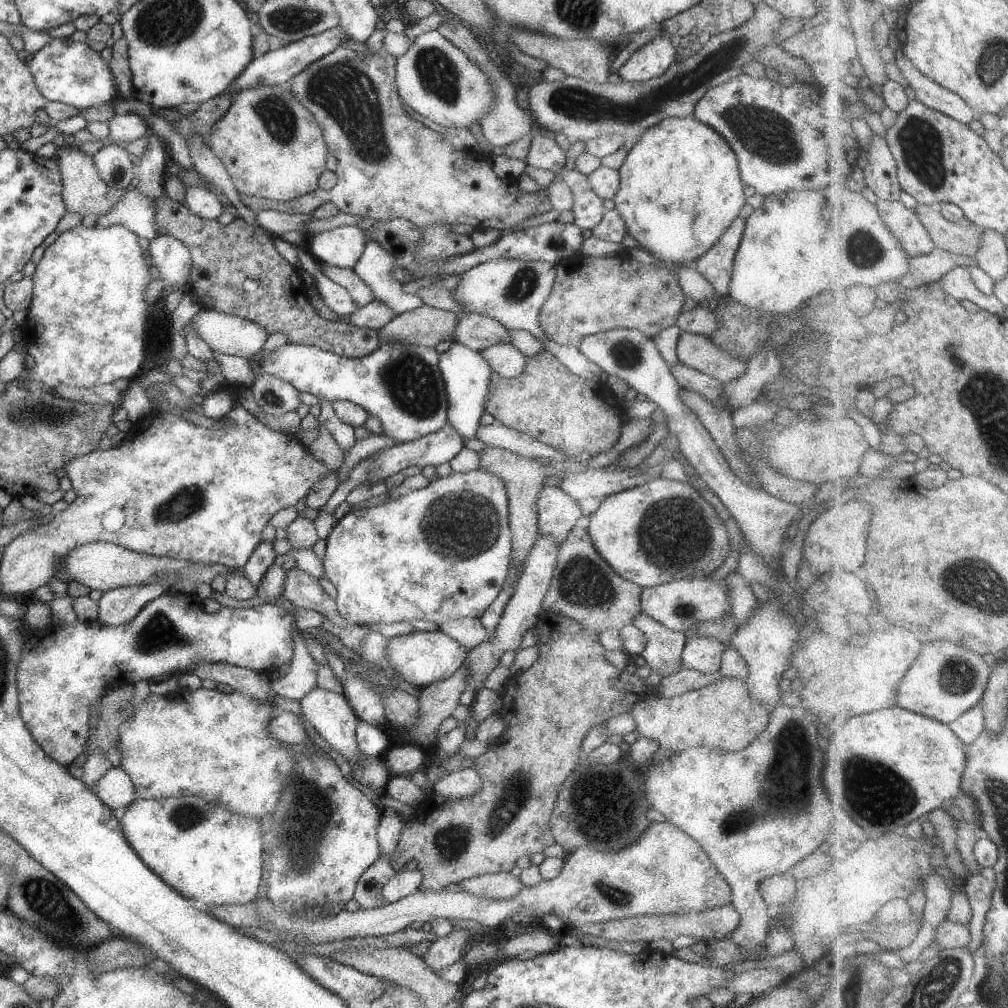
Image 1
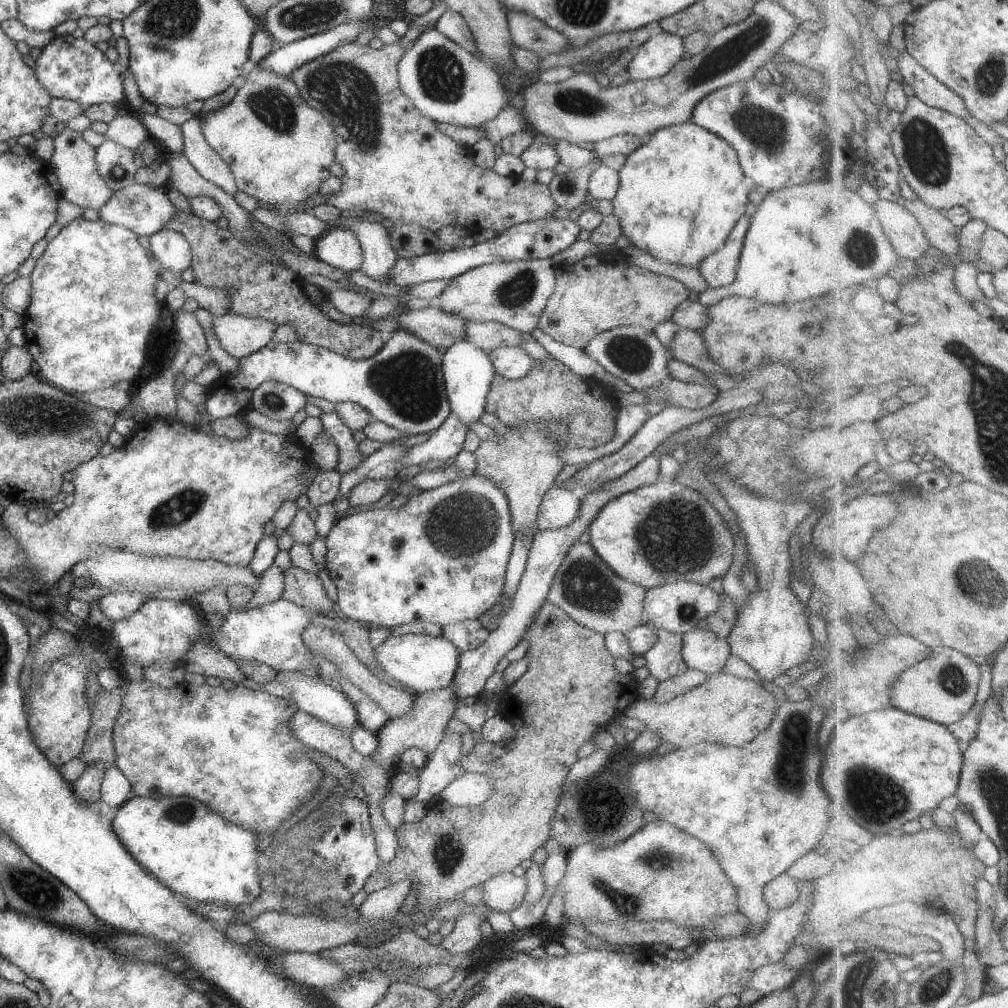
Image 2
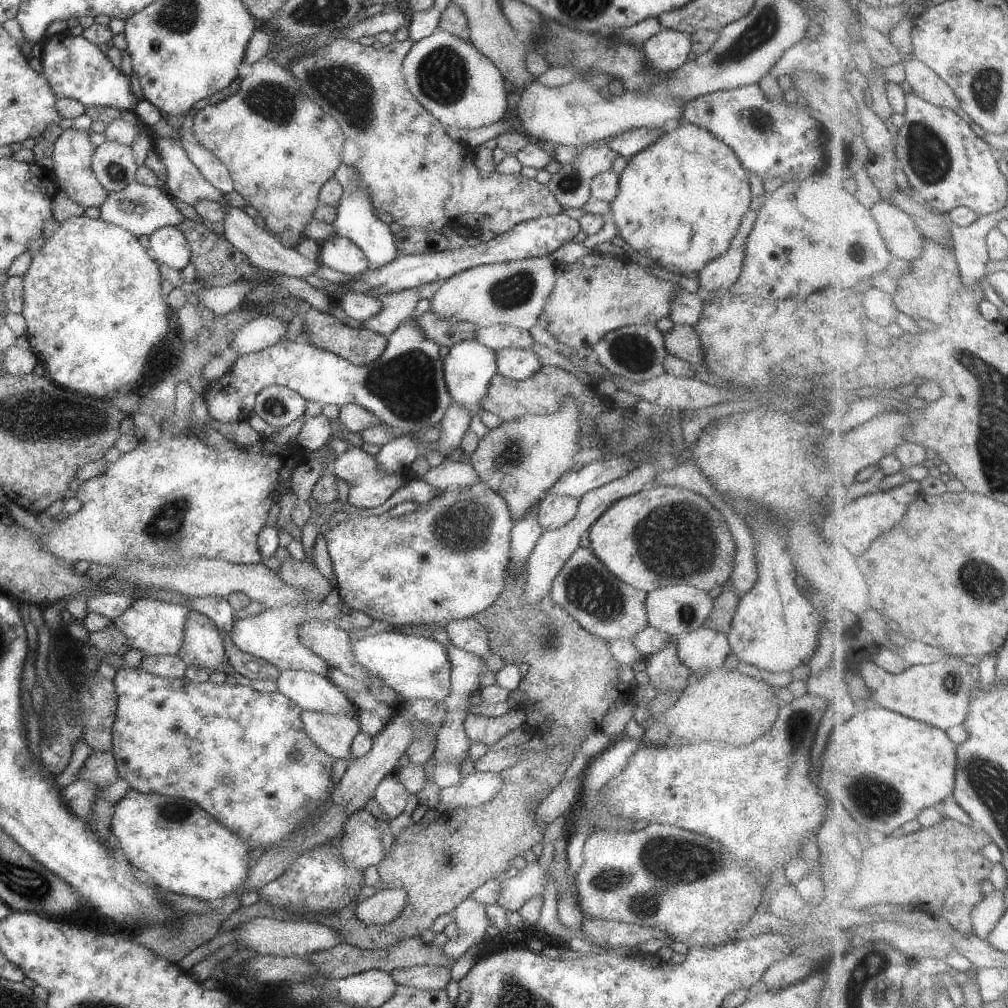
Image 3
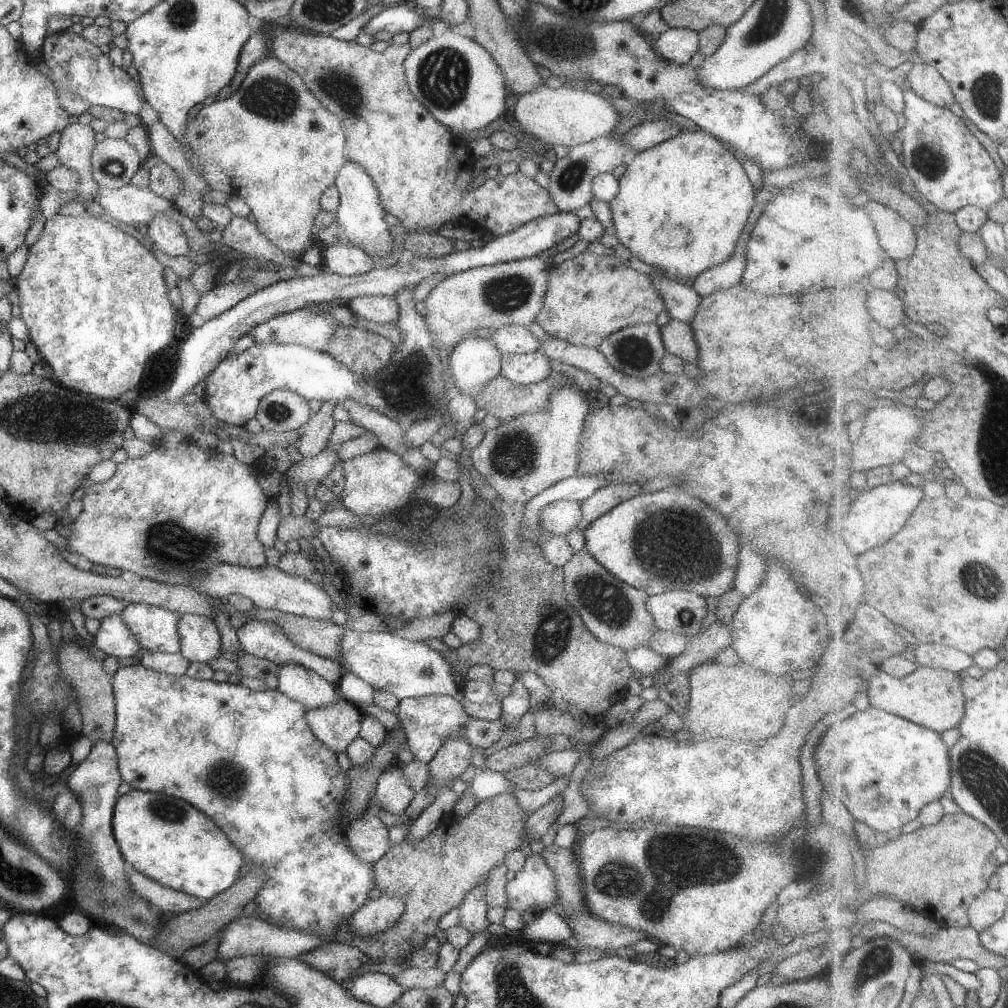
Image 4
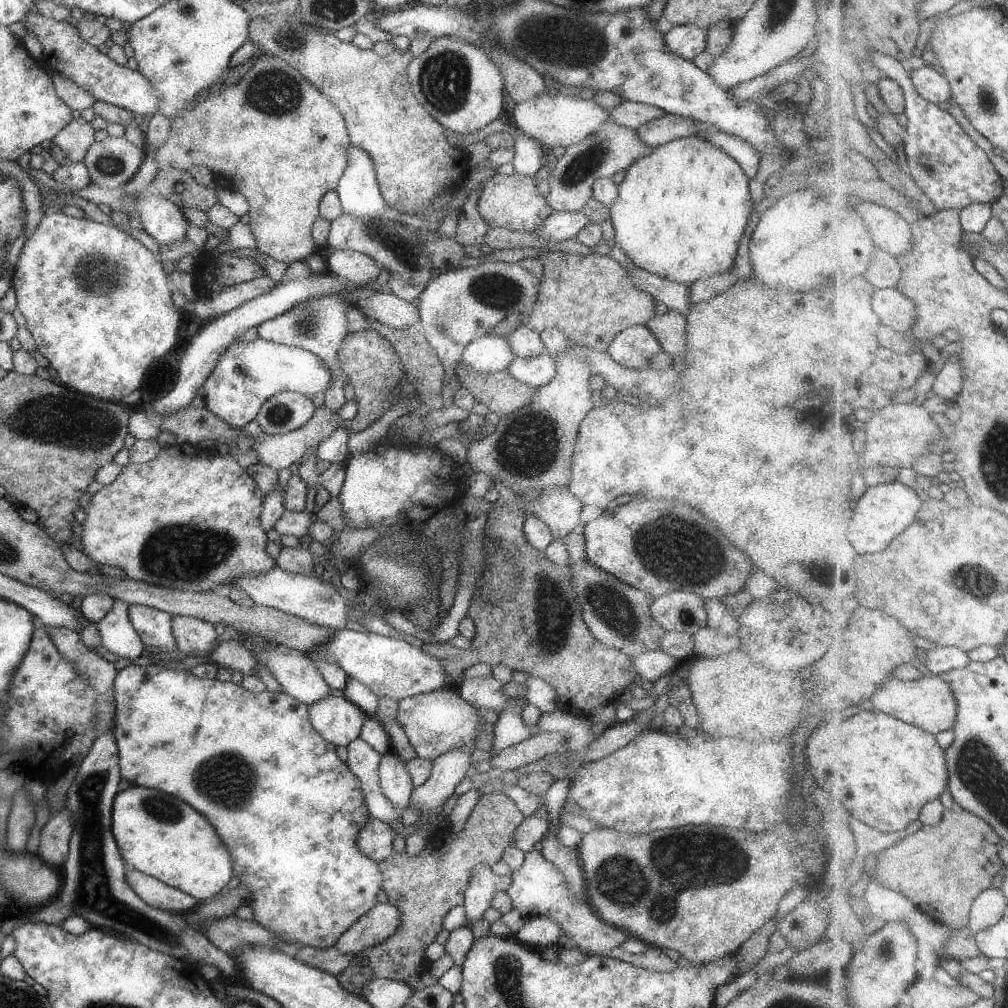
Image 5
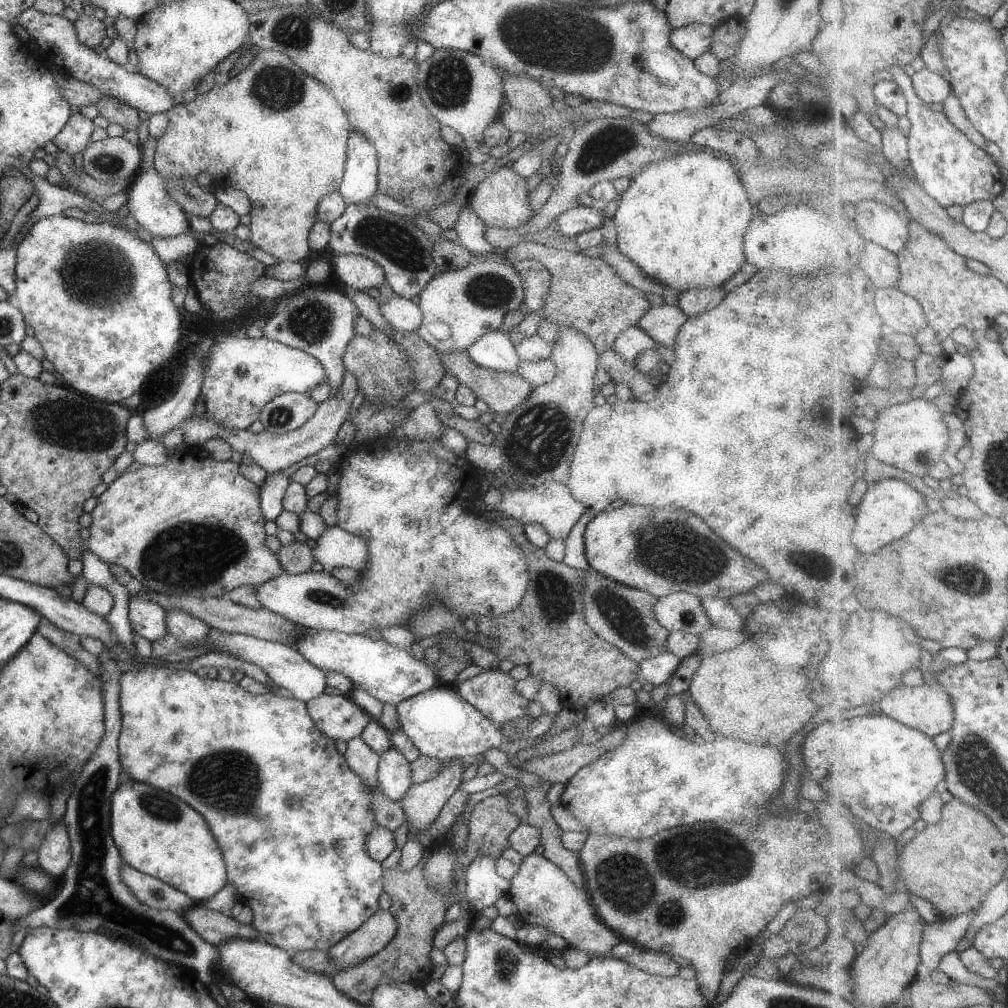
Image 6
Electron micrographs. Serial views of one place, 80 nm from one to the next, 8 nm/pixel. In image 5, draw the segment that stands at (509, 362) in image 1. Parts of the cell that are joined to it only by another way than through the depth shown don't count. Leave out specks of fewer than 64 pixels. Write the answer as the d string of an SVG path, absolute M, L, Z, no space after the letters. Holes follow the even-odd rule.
M547 354L537 355L536 357L514 356L505 370L515 380L536 389L547 384L553 378L555 365L553 359Z

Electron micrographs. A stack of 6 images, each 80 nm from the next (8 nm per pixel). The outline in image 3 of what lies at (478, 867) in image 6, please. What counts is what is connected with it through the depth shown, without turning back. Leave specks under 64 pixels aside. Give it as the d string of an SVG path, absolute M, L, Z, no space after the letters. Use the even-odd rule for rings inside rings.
M471 897L462 900L451 910L454 915L453 921L458 928L458 935L442 946L447 958L455 960L471 945L481 943L485 928L489 925L485 910L486 905L476 902Z

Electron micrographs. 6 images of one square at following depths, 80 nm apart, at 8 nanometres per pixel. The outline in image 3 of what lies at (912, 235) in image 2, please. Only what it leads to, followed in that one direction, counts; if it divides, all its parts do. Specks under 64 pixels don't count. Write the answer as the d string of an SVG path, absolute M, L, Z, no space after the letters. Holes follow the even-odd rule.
M881 200L871 208L879 230L883 230L883 240L891 254L903 260L915 260L923 252L923 232L915 221L900 208Z

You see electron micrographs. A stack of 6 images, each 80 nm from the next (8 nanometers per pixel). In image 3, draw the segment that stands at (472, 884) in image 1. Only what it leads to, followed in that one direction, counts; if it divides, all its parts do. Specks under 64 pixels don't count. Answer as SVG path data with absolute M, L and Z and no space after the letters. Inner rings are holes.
M527 857L526 865L515 872L510 872L501 882L501 894L497 898L497 905L507 912L523 908L523 904L532 896L541 896L547 874L539 864L537 858Z

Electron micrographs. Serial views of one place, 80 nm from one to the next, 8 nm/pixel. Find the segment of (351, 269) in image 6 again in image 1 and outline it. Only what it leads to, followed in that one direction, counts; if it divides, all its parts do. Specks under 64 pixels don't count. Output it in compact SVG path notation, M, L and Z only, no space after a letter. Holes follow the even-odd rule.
M339 226L308 235L305 249L317 262L340 269L352 269L363 252L366 240L359 227Z

